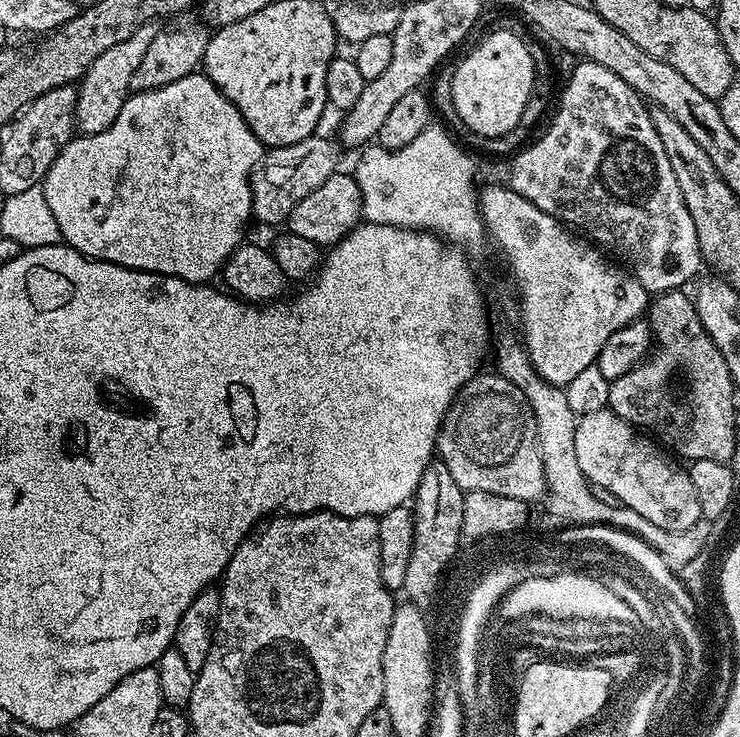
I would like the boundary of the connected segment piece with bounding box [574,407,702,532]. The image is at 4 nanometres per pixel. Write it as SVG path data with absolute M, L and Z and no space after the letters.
M611 408L586 413L577 419L574 454L578 454L580 472L589 484L600 492L609 492L624 507L638 510L654 526L677 532L690 530L690 526L701 520L700 503L689 469L679 468L677 461L655 439L618 418Z

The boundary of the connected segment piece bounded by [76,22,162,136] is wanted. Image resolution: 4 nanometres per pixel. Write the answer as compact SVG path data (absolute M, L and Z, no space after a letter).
M156 22L138 26L138 30L134 30L134 34L126 38L126 42L110 46L110 50L105 50L84 71L84 77L76 88L76 128L83 135L98 134L106 130L114 122L114 118L118 118L130 95L130 78L134 78L134 70L138 70L142 58L146 58L150 42L154 42L161 30L161 25Z

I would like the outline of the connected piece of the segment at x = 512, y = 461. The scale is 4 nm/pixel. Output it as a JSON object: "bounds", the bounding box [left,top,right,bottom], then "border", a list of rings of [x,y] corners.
{"bounds":[436,371,546,502],"border":[[[495,371],[486,372],[466,381],[452,405],[448,407],[448,412],[440,423],[440,435],[436,437],[439,463],[444,464],[446,470],[450,470],[450,478],[454,478],[454,482],[458,482],[458,486],[465,493],[485,492],[533,502],[532,500],[543,497],[546,492],[544,467],[536,441],[534,410],[526,394],[522,394],[522,390],[514,386],[514,382],[502,378]]]}

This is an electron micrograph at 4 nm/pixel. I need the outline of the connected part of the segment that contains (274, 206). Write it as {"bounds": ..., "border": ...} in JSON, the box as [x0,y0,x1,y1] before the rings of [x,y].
{"bounds":[252,135,341,225],"border":[[[311,135],[290,146],[268,148],[256,169],[252,171],[252,215],[264,224],[283,225],[288,215],[306,198],[318,190],[326,178],[338,171],[341,149],[327,136]]]}

